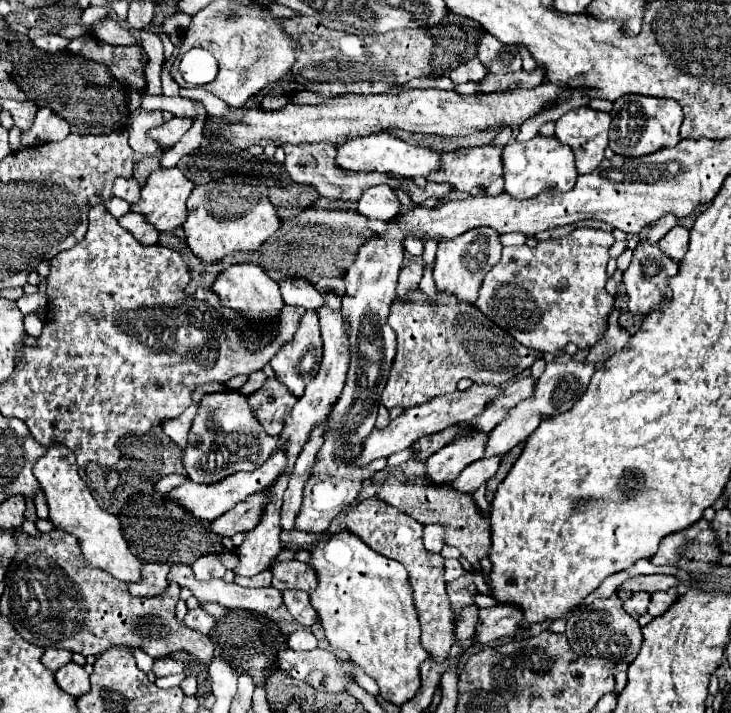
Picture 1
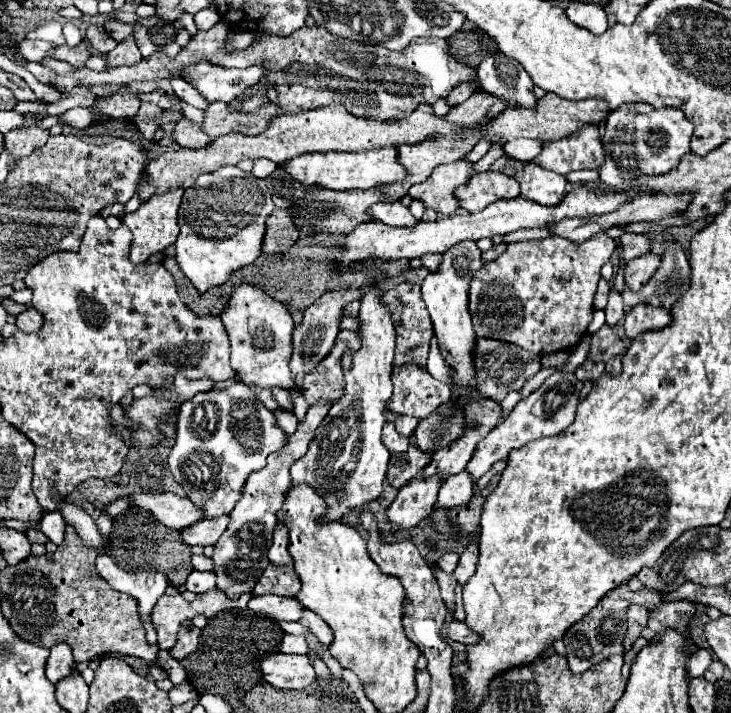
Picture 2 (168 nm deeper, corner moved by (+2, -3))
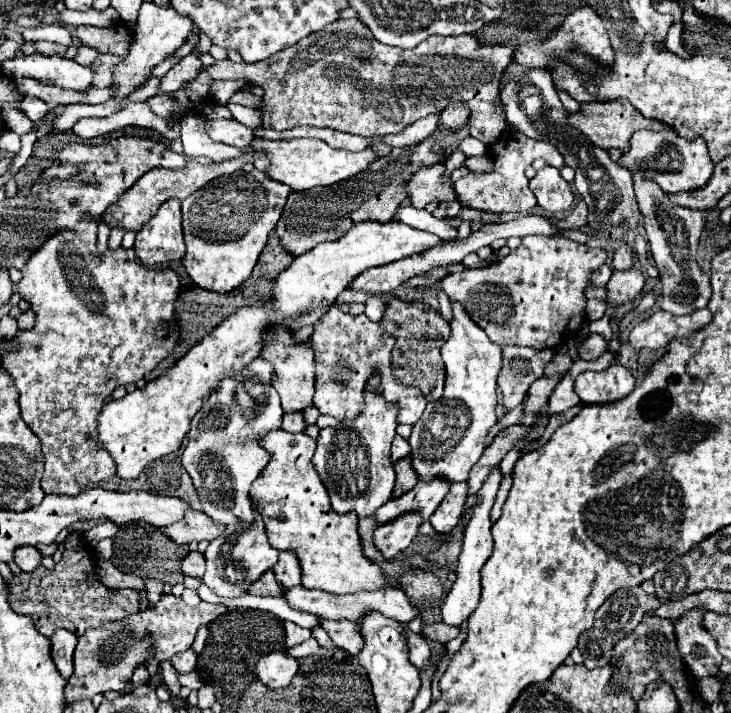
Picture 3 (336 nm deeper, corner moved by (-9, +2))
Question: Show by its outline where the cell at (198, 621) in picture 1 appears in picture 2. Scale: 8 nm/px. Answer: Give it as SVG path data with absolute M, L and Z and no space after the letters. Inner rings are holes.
M191 621L183 623L179 629L179 641L171 649L171 657L177 661L185 659L187 655L191 655L197 649L197 643L199 643L199 629Z

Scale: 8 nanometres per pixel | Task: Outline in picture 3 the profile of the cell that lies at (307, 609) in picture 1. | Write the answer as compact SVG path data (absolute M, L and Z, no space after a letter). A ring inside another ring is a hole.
M322 620L320 626L328 632L328 636L334 640L334 644L350 654L358 654L360 650L360 632L356 628L356 622L350 622L350 620Z

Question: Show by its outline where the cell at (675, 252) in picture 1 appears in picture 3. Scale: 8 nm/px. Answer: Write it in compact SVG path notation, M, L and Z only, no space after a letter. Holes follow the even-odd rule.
M632 266L630 270L614 270L610 282L606 284L608 300L616 302L616 304L634 300L642 290L644 280L646 280L646 276L636 266Z

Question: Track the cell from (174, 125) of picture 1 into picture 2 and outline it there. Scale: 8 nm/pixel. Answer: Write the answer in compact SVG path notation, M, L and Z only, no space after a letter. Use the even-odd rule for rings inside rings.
M183 119L175 125L175 141L179 147L187 147L187 149L203 149L205 145L213 143L213 137L207 135L199 123L193 123L189 119Z

